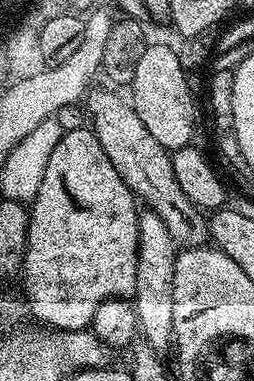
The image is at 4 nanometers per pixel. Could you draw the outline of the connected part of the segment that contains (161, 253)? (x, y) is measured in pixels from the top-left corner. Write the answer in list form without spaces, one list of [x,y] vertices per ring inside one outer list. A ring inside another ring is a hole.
[[[145,208],[138,213],[139,248],[137,249],[137,271],[135,272],[135,292],[133,293],[133,310],[137,314],[137,328],[145,334],[144,345],[158,352],[170,349],[173,342],[173,325],[175,324],[175,260],[179,253],[173,237],[167,232],[167,224],[159,220],[154,210]]]

